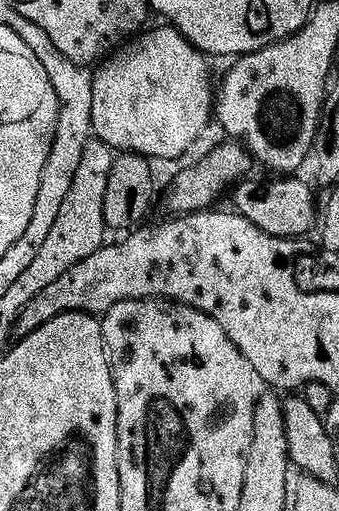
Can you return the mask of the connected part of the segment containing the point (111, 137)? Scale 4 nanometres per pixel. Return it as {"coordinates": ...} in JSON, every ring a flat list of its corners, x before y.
{"coordinates":[[169,25,161,26,162,27,156,28,155,31,147,30,145,33,139,34,133,41,118,47,117,50,97,68,99,71,95,70,93,72,94,80,92,81,92,125,94,126,94,135,96,138,104,141,109,147,114,148,115,152,145,155,146,158,151,161,180,158,181,155,193,145,194,139,201,137,202,130,204,130,209,123,212,123,212,116,216,111,216,83,215,80,210,80,210,67,206,64,209,63,207,56,197,51,175,27]]}

